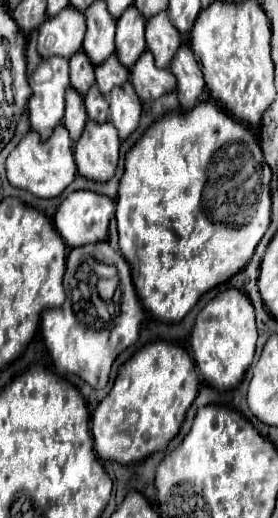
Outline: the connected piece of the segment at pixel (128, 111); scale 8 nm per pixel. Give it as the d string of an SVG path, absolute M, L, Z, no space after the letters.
M130 81L122 87L112 89L112 93L110 93L110 121L118 129L122 141L130 133L136 131L140 113L142 113L142 105L140 105L140 99L138 99Z

